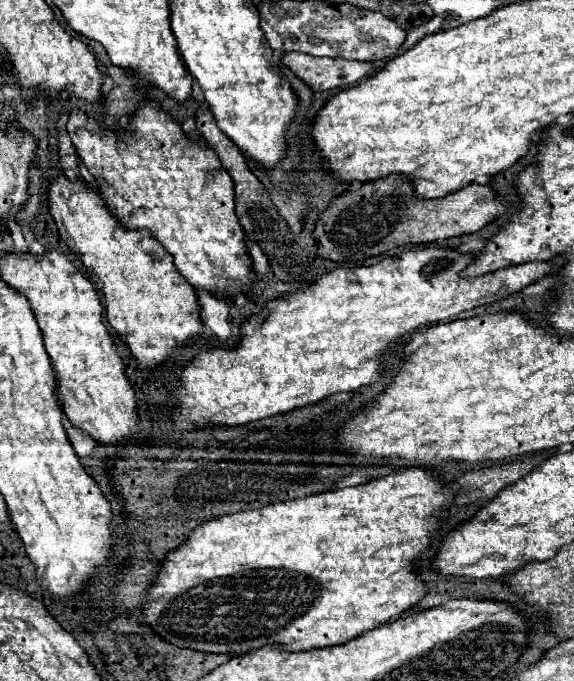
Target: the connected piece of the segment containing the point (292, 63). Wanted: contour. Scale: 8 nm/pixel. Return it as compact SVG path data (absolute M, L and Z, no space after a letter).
M282 52L280 60L314 92L352 86L372 72L370 62L356 62L344 58L316 58L302 52Z

